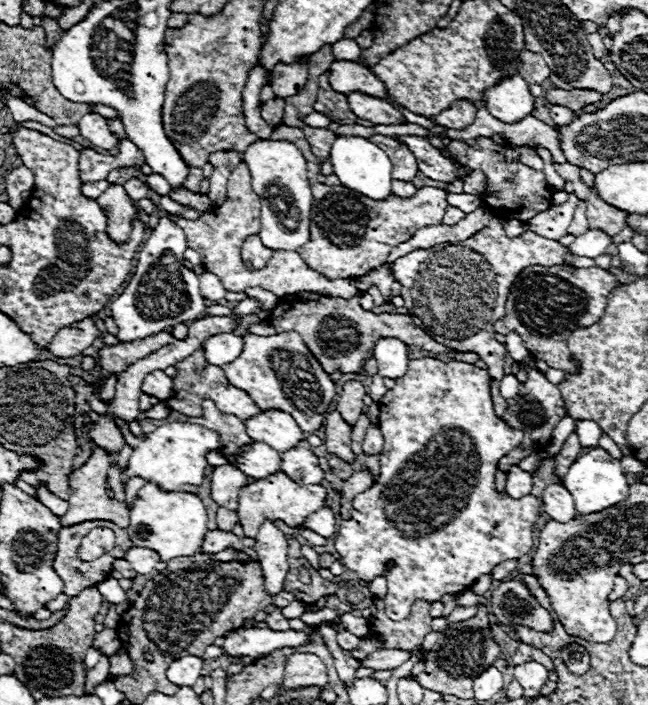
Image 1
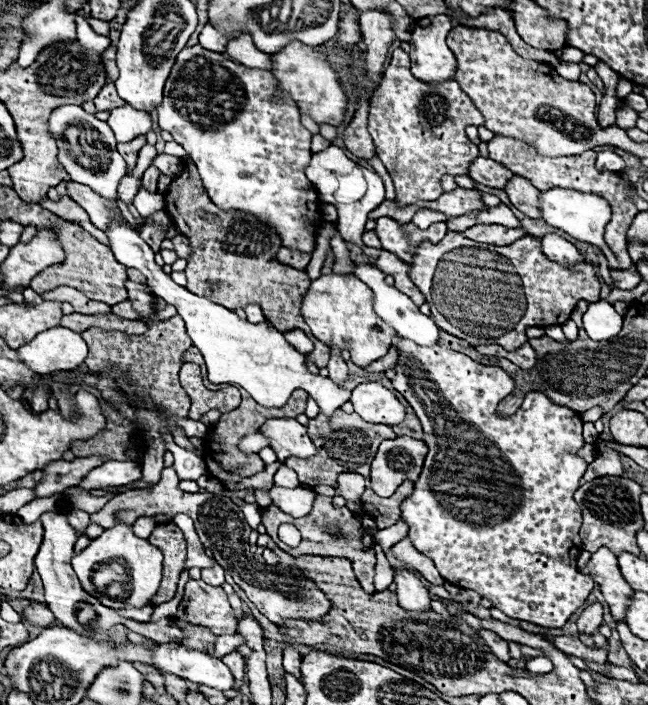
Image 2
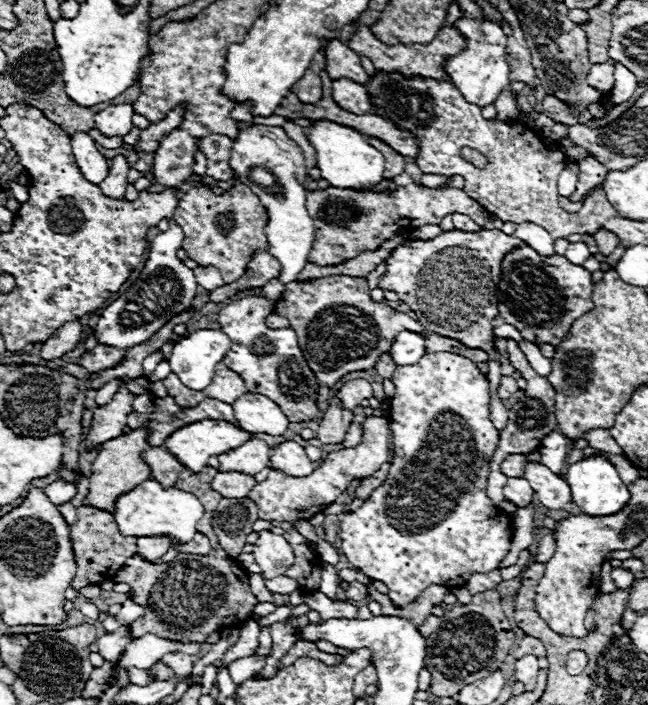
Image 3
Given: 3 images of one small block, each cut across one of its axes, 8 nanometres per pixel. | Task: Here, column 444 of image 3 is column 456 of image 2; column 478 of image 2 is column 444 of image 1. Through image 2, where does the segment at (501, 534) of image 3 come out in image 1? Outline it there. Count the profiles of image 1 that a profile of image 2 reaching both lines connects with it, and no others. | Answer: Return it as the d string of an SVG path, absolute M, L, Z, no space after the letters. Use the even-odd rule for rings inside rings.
M436 358L410 360L406 374L396 380L396 386L384 394L378 406L378 428L384 436L380 476L372 488L352 500L352 516L340 522L334 548L340 564L356 572L364 582L380 576L388 560L396 562L396 568L386 574L388 594L384 604L388 618L404 620L414 600L432 604L444 594L464 592L500 562L528 554L534 546L532 532L542 504L532 494L514 500L508 494L496 492L494 472L498 460L522 442L524 432L496 416L486 370L466 362L444 364Z

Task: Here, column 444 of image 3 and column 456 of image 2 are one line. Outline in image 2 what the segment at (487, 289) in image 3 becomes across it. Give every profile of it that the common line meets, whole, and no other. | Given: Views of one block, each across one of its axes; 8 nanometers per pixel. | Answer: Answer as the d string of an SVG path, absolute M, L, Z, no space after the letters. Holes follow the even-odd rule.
M448 232L438 244L420 244L410 264L410 278L426 296L438 328L472 346L496 342L504 350L520 348L528 340L526 328L530 326L564 324L578 300L600 300L594 262L584 260L574 266L550 262L534 236L522 236L510 246L490 246L472 242L460 232ZM516 274L522 280L526 298L516 294Z

